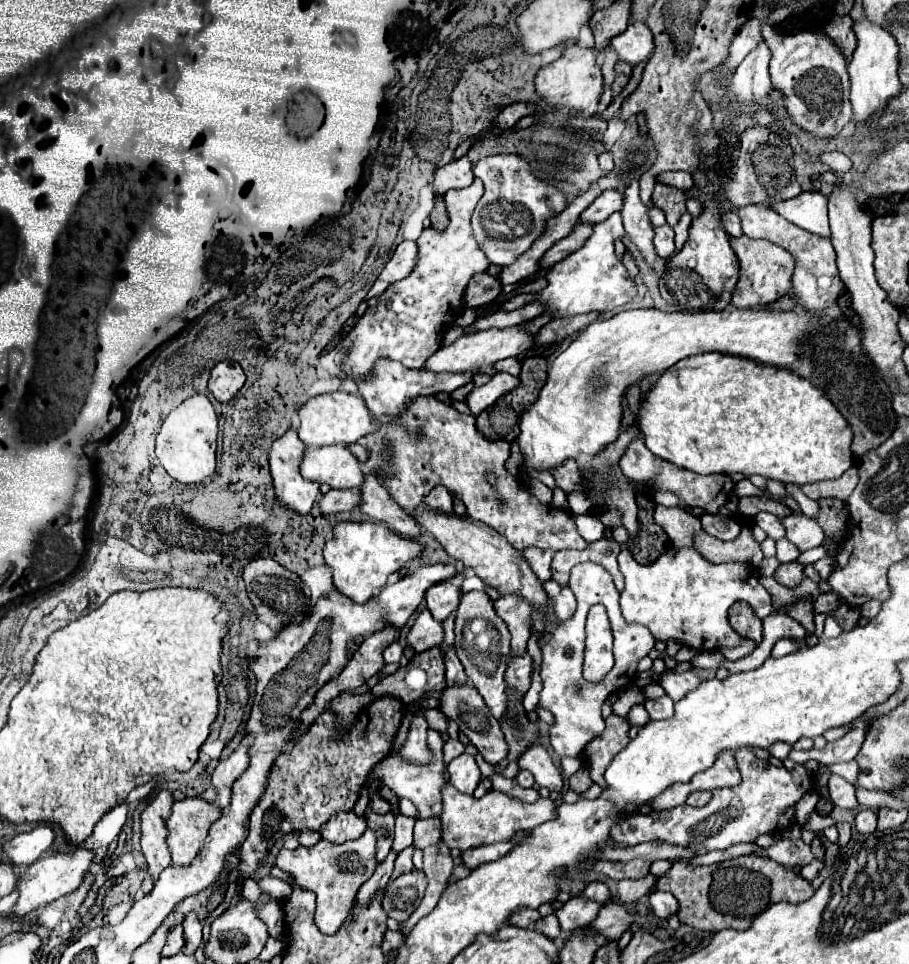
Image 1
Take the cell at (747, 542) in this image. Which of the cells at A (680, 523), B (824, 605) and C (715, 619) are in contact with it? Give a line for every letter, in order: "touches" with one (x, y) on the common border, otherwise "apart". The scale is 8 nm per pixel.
A: touches (693, 537)
B: apart
C: touches (724, 562)

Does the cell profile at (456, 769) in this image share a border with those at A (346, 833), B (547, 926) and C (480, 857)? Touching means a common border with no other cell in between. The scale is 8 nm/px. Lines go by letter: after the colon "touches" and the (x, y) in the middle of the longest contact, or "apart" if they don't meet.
A: apart
B: apart
C: apart

